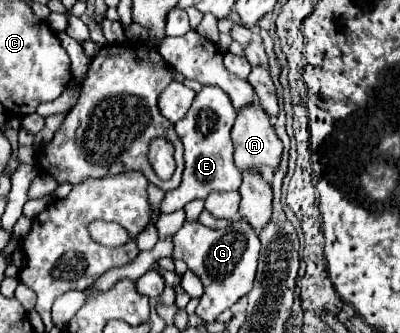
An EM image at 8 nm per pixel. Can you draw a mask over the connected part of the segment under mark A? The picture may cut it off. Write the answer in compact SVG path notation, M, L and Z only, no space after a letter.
M254 104L238 112L232 128L234 162L240 172L262 174L262 168L276 172L282 158L282 142L274 134L274 126L266 112Z

